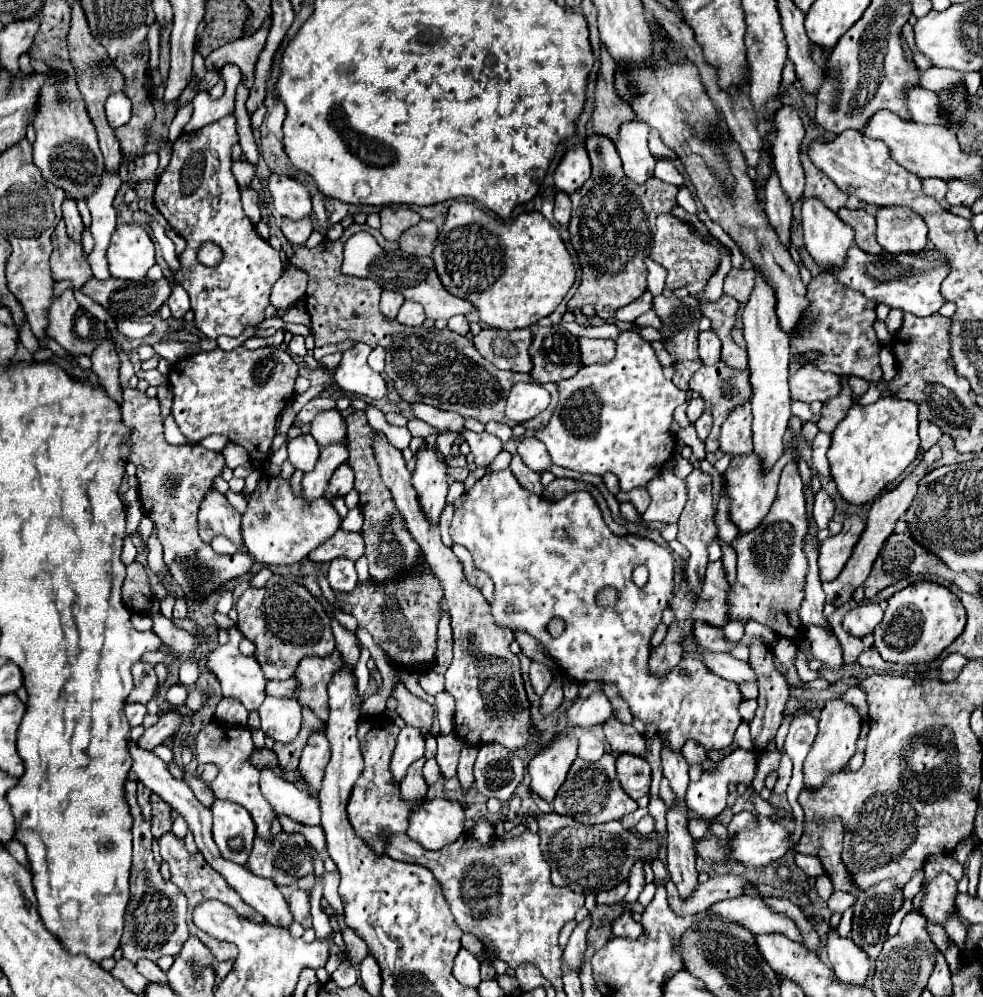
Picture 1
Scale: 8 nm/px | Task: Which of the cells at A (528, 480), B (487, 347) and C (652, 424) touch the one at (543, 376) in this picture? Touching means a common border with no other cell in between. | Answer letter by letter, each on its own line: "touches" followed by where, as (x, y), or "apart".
A: apart
B: touches (528, 350)
C: touches (571, 376)

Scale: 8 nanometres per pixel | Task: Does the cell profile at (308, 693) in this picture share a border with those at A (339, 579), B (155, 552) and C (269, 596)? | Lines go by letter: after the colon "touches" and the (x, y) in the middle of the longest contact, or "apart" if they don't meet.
A: apart
B: apart
C: touches (311, 656)

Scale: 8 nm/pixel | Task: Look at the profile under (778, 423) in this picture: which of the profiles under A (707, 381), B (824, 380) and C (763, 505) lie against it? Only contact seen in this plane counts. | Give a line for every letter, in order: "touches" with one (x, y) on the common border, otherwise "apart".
A: touches (750, 383)
B: touches (789, 387)
C: touches (761, 464)

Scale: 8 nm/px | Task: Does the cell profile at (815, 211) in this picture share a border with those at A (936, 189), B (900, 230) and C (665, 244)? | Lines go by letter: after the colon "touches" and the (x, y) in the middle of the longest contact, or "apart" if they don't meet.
A: apart
B: apart
C: apart

